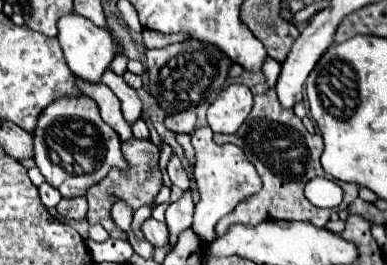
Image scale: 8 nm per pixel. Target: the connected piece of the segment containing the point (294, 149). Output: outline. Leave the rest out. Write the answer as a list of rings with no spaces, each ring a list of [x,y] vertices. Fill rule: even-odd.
[[[274,90],[266,94],[254,96],[254,108],[252,114],[246,118],[246,122],[240,126],[238,132],[234,134],[214,134],[216,144],[226,144],[232,142],[246,150],[248,160],[256,166],[262,178],[262,190],[246,200],[242,200],[228,216],[224,216],[216,224],[216,234],[222,236],[226,228],[232,224],[260,224],[264,220],[302,220],[310,222],[318,228],[322,228],[332,212],[344,210],[356,196],[358,196],[358,186],[350,182],[342,182],[335,179],[335,182],[344,190],[342,204],[338,208],[314,208],[306,196],[304,196],[304,184],[314,178],[314,176],[327,177],[322,166],[320,166],[320,154],[322,154],[322,136],[310,134],[302,120],[292,112],[280,106],[278,96]]]

